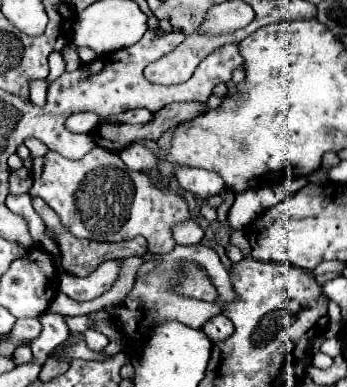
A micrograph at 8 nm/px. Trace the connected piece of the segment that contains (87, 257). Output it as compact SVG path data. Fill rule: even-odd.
M39 204L39 216L43 218L45 226L51 228L57 234L57 244L61 248L61 264L63 264L63 268L67 272L75 274L75 276L89 276L91 272L97 270L99 264L103 264L107 260L123 260L123 258L131 258L131 256L143 256L147 252L147 246L145 246L143 238L135 238L135 240L129 240L129 242L93 242L93 240L75 238L63 228L59 216L47 204Z

